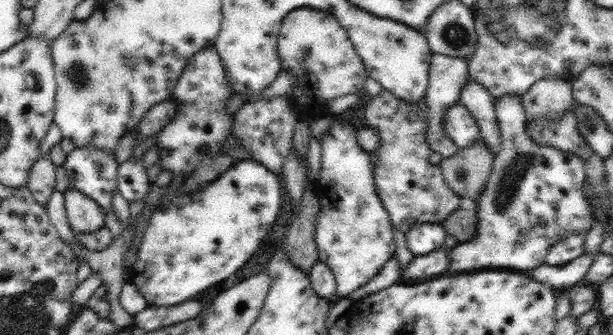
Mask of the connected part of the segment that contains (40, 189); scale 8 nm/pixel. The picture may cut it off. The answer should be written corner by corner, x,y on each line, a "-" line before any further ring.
37,158
29,170
27,176
27,188
31,192
31,196
35,198
37,204
41,204
43,208
47,208
51,194
55,192
55,170
57,166
51,164
51,158

